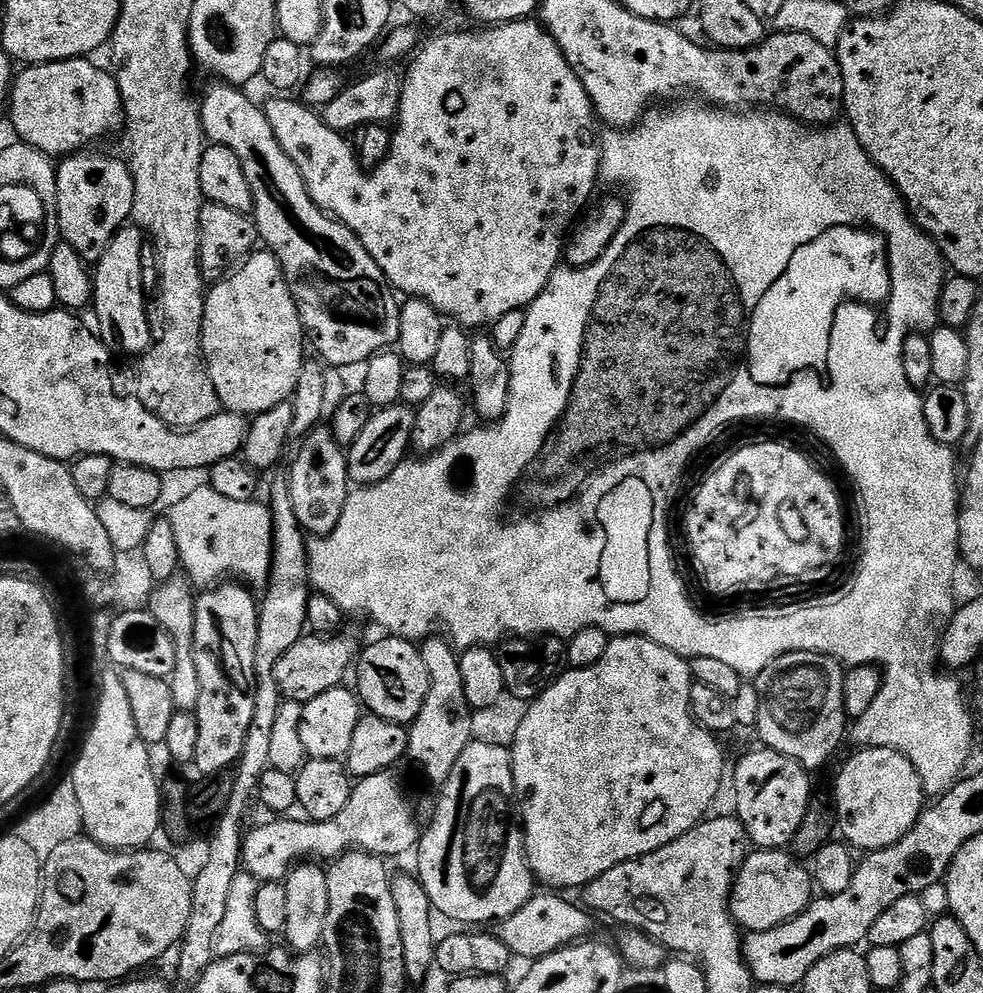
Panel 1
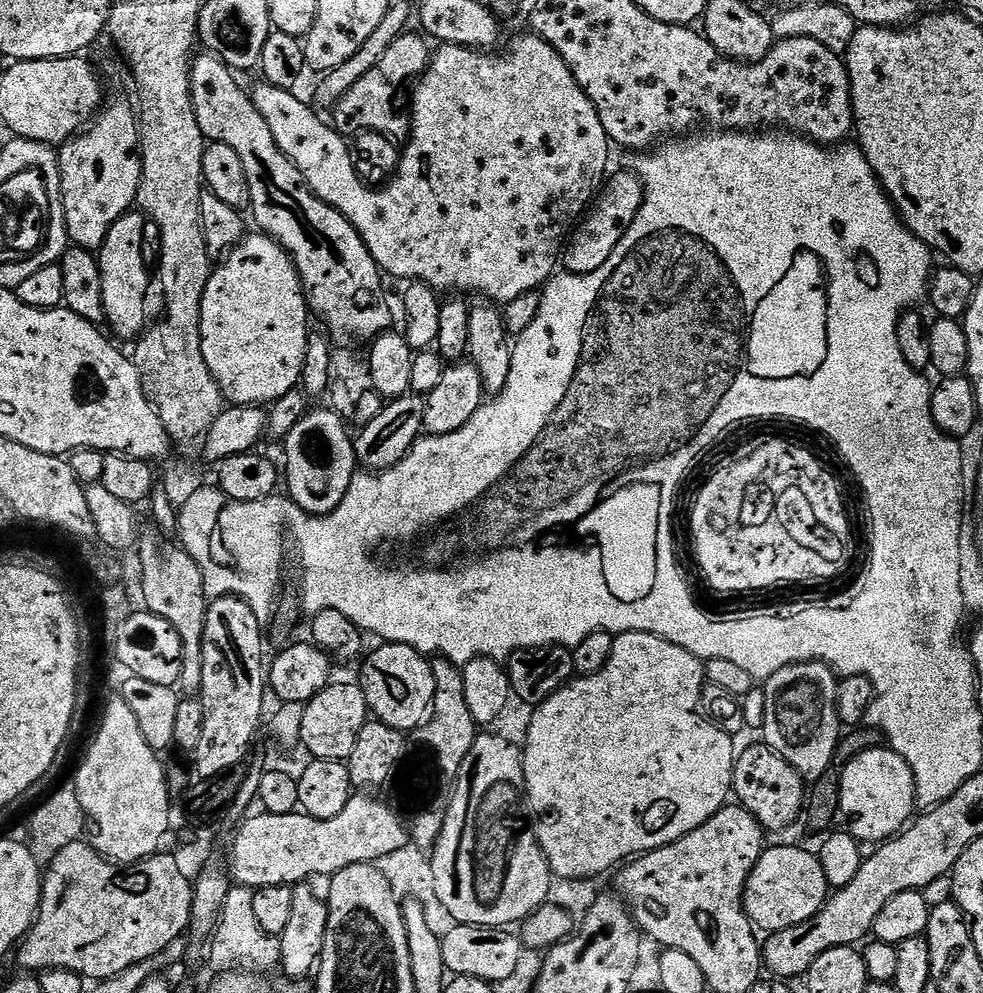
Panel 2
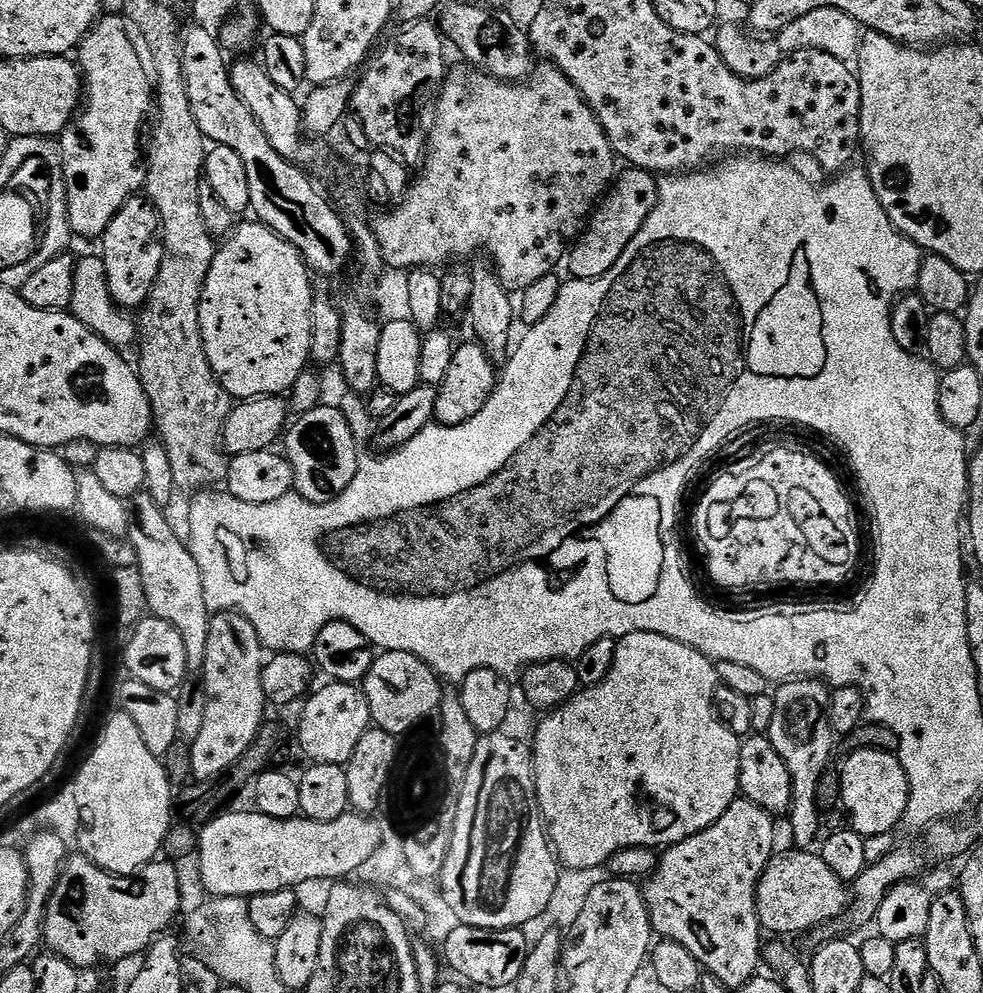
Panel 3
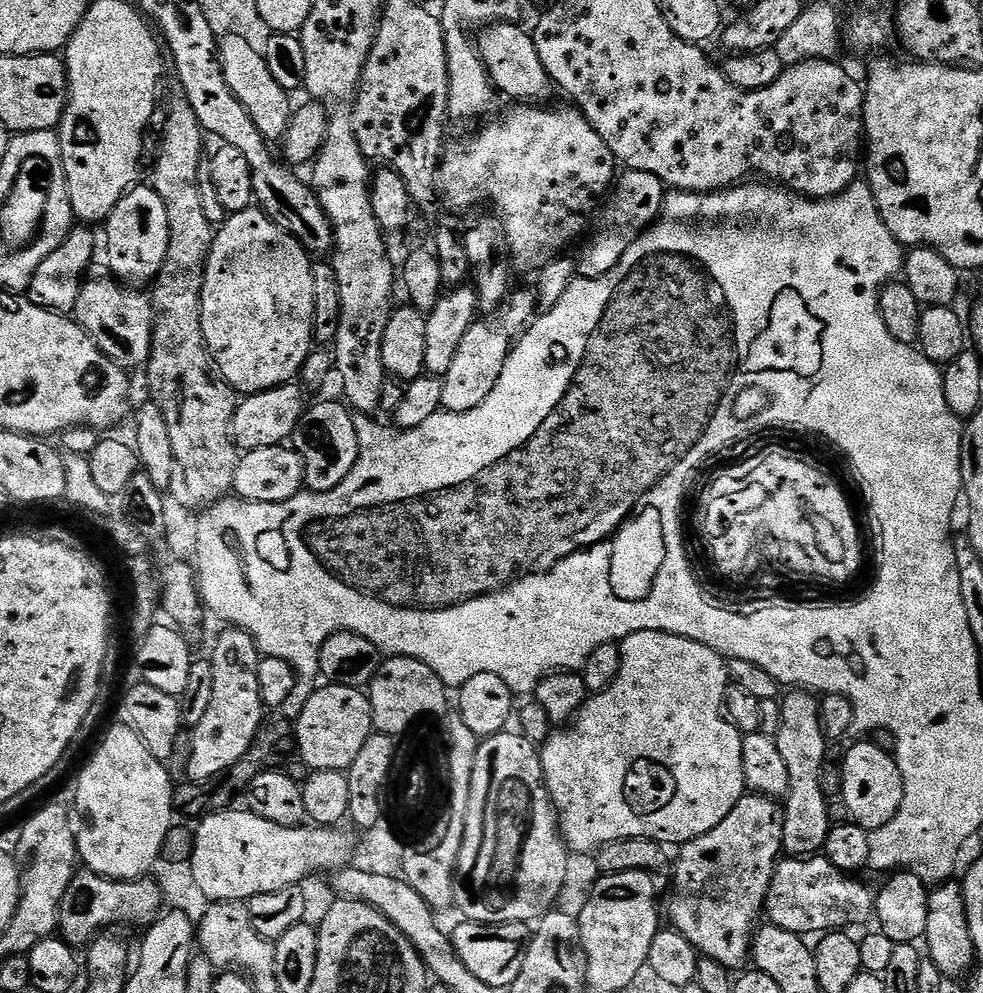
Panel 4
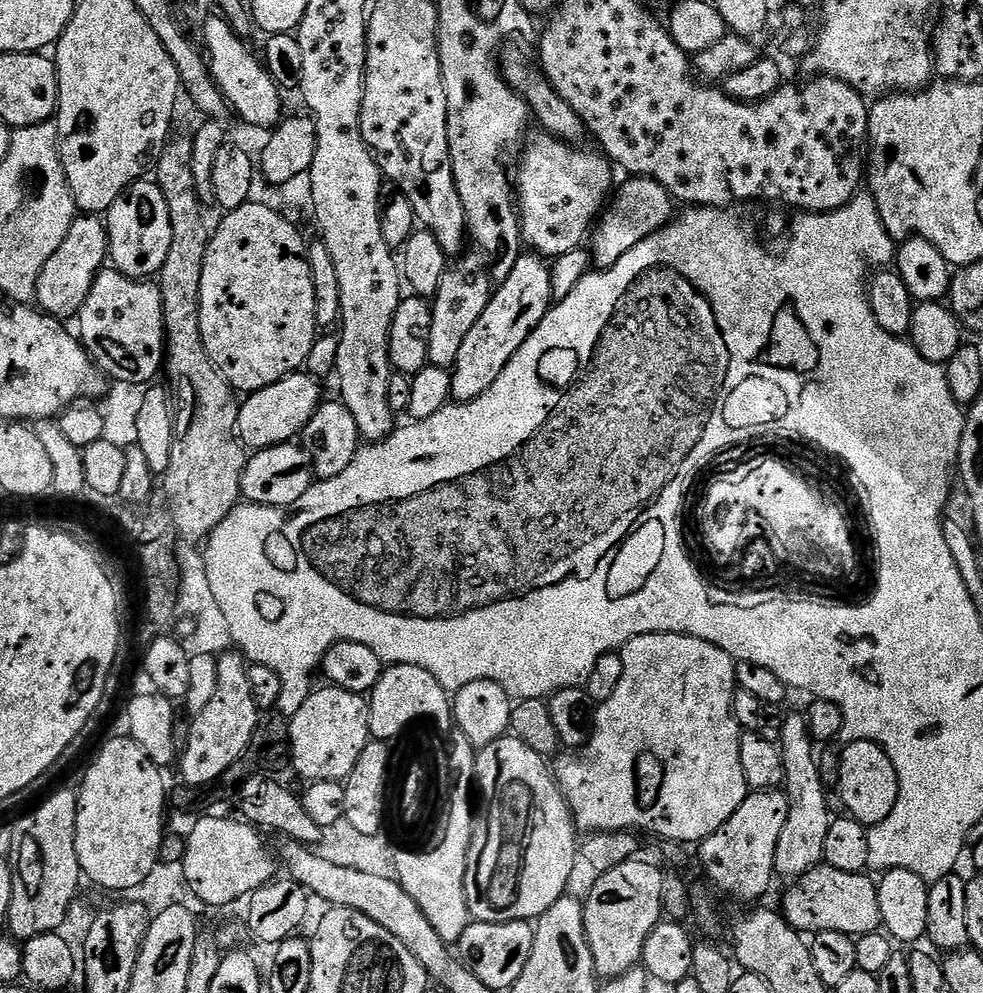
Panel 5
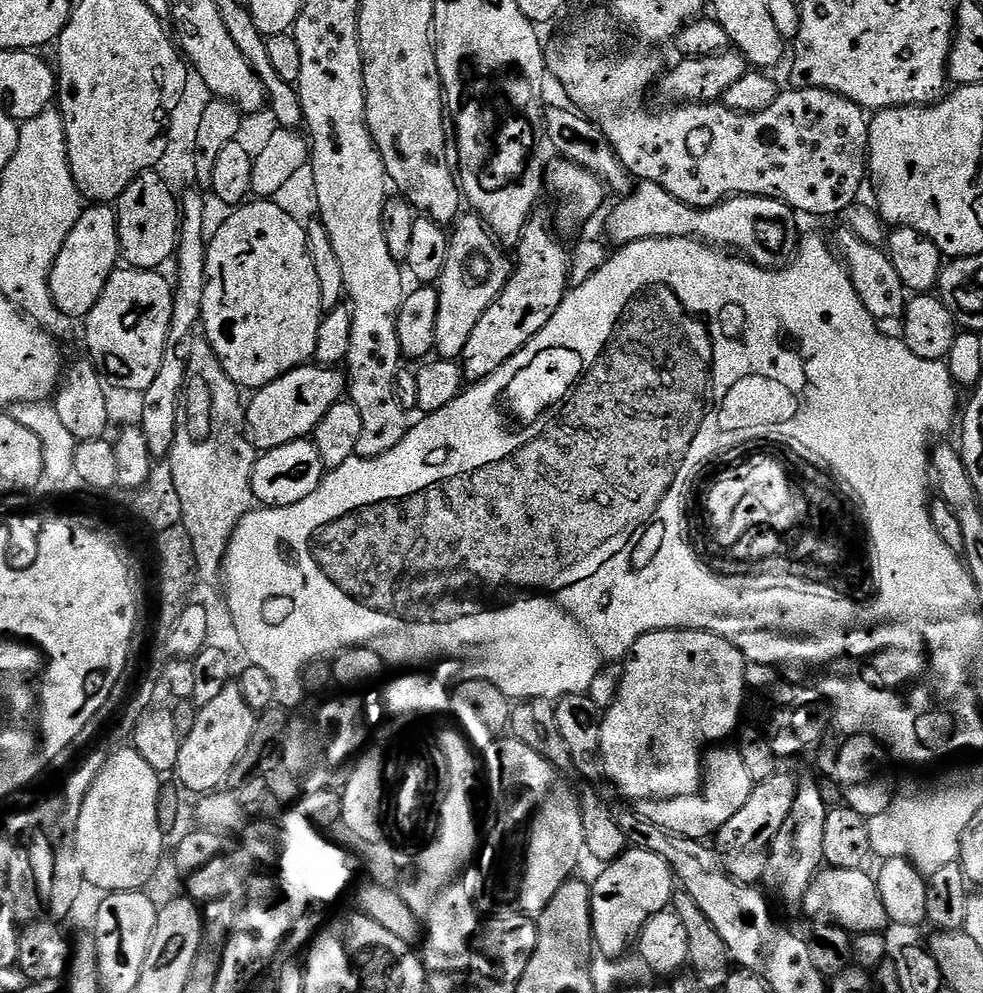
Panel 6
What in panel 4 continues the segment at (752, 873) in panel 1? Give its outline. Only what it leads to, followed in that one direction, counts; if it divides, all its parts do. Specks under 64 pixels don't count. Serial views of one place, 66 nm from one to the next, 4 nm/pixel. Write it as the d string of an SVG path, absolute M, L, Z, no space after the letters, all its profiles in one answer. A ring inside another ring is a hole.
M817 854L807 858L784 858L777 863L776 873L770 882L768 897L764 899L764 912L767 923L778 926L782 930L790 930L796 936L807 937L808 932L827 934L847 929L847 924L864 924L874 916L874 892L866 885L859 884L859 879L849 878L838 871L828 857Z

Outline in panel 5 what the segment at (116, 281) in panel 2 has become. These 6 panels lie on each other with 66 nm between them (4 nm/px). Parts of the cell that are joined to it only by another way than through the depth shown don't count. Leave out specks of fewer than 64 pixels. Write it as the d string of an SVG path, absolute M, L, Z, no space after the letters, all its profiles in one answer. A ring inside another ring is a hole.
M155 179L135 180L108 209L106 227L111 267L135 280L146 280L160 273L166 254L170 254L172 223L170 206L166 206L166 194Z

